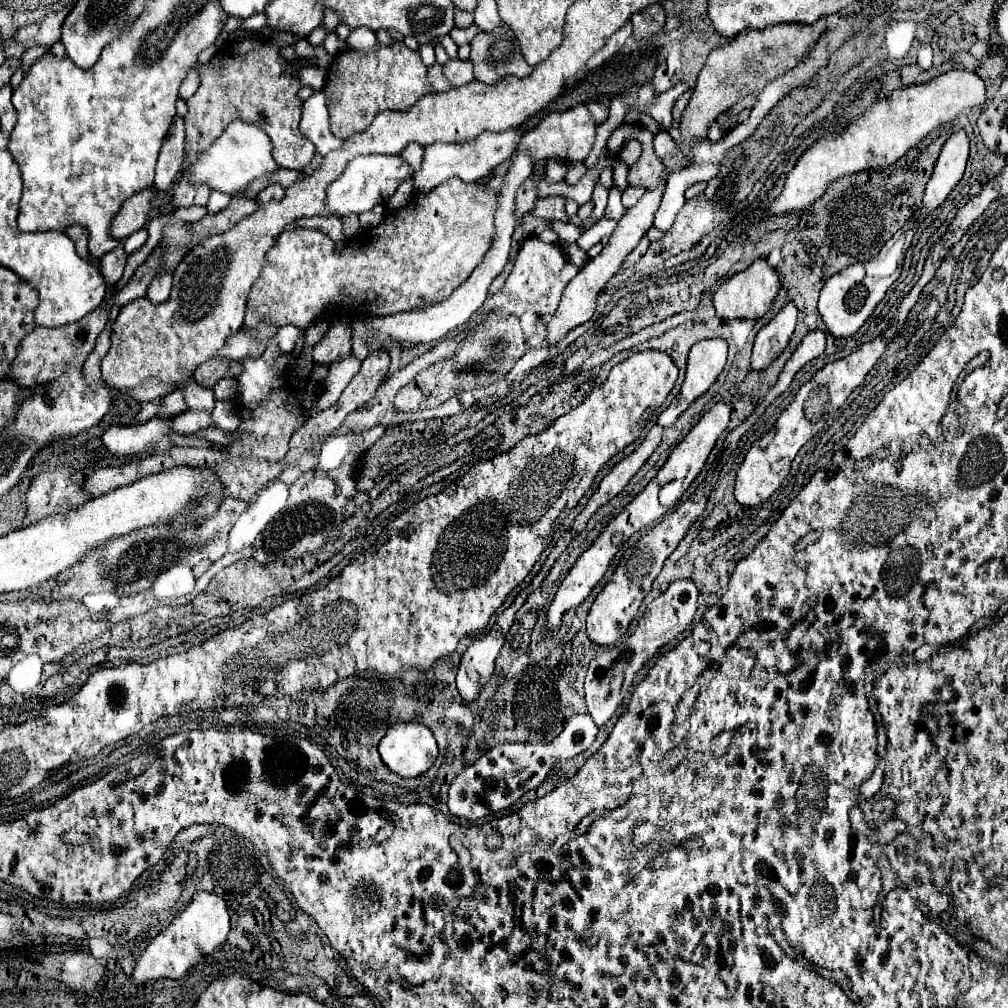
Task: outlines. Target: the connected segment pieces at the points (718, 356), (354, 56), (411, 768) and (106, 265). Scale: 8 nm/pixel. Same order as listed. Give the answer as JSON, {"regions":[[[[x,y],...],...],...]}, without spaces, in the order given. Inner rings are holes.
{"regions":[[[[722,338],[700,340],[698,344],[694,344],[694,348],[688,354],[688,368],[682,390],[678,398],[658,416],[660,426],[664,428],[674,426],[680,414],[686,412],[690,404],[716,382],[716,378],[724,370],[726,356],[728,356],[728,346]]],[[[392,42],[388,46],[376,46],[368,52],[346,48],[334,56],[328,66],[324,94],[332,134],[346,140],[356,132],[364,132],[380,112],[410,110],[422,96],[434,94],[434,90],[428,82],[428,68],[422,64],[418,52],[406,48],[404,42]]],[[[398,722],[378,744],[382,762],[402,778],[424,774],[436,760],[434,734],[420,722]]],[[[120,246],[114,252],[108,252],[106,256],[102,256],[100,274],[102,274],[104,282],[108,286],[114,286],[122,278],[124,266],[126,266],[126,256],[124,256],[124,248],[120,248]]]]}

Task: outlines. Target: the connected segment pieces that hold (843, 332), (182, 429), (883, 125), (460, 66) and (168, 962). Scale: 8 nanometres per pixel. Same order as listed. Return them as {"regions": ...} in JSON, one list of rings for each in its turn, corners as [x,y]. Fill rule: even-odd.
{"regions":[[[[910,219],[898,234],[894,234],[886,244],[884,248],[878,252],[878,256],[874,256],[872,260],[868,262],[856,262],[848,268],[844,268],[842,272],[834,274],[830,280],[826,280],[822,292],[820,292],[820,300],[818,300],[818,312],[828,328],[828,332],[834,336],[834,338],[850,338],[854,336],[860,326],[870,318],[870,314],[874,312],[874,308],[880,304],[880,300],[884,298],[886,290],[898,280],[902,268],[900,264],[890,270],[886,266],[886,260],[888,260],[888,252],[896,248],[898,242],[902,242],[902,246],[898,246],[902,252],[906,252],[910,246],[912,246],[912,236],[916,234],[918,230],[918,220]]],[[[188,410],[176,418],[172,418],[172,428],[176,428],[180,434],[198,434],[206,428],[216,428],[212,420],[212,412],[202,410]]],[[[950,70],[928,84],[892,92],[890,98],[874,104],[870,110],[866,110],[864,116],[854,118],[844,134],[826,136],[808,148],[800,156],[794,170],[788,174],[784,190],[766,212],[766,218],[804,214],[812,210],[814,202],[826,194],[830,184],[848,174],[864,170],[886,170],[908,150],[920,146],[930,132],[954,122],[960,114],[970,114],[974,108],[982,106],[984,100],[984,82],[966,70]]],[[[448,60],[444,64],[444,76],[450,82],[450,88],[460,88],[464,84],[470,84],[474,80],[472,76],[472,64],[462,60]]],[[[196,892],[186,906],[184,912],[180,912],[174,922],[164,928],[152,942],[146,946],[142,956],[138,958],[132,978],[134,982],[148,982],[148,980],[158,980],[161,978],[180,979],[186,974],[188,968],[192,968],[196,962],[202,960],[202,956],[210,954],[216,950],[228,936],[230,926],[228,926],[228,908],[226,902],[210,892]]]]}

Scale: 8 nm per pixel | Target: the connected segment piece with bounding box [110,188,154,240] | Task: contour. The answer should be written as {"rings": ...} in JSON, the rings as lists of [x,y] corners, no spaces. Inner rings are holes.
{"rings":[[[148,188],[146,192],[138,192],[138,196],[126,200],[110,224],[110,236],[114,240],[124,240],[136,230],[140,230],[148,218],[152,198],[154,198],[154,188]]]}

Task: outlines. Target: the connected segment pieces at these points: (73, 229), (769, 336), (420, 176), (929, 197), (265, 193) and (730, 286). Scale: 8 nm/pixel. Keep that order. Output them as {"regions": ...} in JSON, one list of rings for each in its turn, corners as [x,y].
{"regions":[[[[70,226],[70,228],[64,230],[64,234],[74,242],[78,256],[88,258],[88,246],[86,246],[86,234],[88,234],[88,230],[82,228],[82,226]]],[[[786,304],[776,314],[776,318],[756,334],[752,348],[752,370],[764,370],[784,352],[794,334],[796,316],[798,316],[796,306]]],[[[518,128],[518,132],[482,132],[482,136],[474,140],[474,144],[432,144],[424,152],[420,170],[414,174],[414,190],[426,194],[450,178],[460,178],[462,182],[476,182],[488,176],[498,164],[512,156],[520,136],[522,132]]],[[[964,130],[954,132],[942,146],[942,152],[936,160],[934,172],[926,184],[922,200],[922,216],[928,216],[932,210],[942,206],[954,186],[962,180],[966,160],[968,160],[968,136]]],[[[270,184],[258,194],[258,202],[270,202],[270,200],[282,200],[284,198],[284,188],[280,184]]],[[[756,260],[748,270],[734,274],[716,290],[716,294],[714,294],[716,314],[724,322],[742,320],[742,318],[760,320],[772,308],[776,294],[778,294],[778,274],[766,264],[766,260]]]]}

